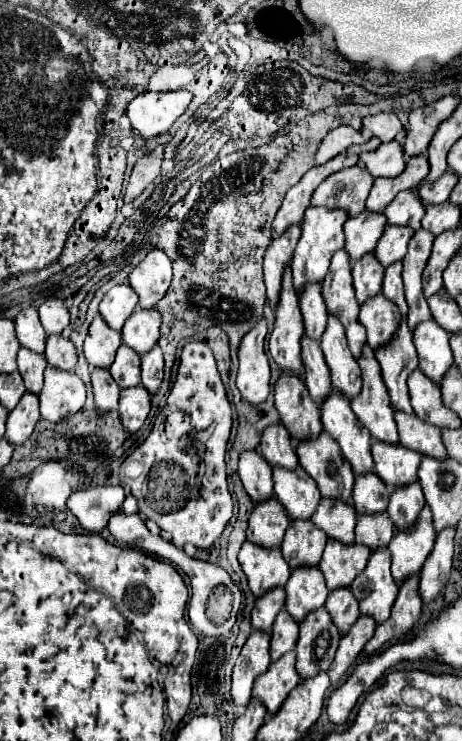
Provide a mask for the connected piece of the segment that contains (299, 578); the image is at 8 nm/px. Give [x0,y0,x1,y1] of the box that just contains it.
[286,570,328,624]

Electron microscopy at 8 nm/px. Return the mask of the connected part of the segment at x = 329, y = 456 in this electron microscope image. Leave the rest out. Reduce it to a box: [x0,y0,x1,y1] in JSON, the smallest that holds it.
[296,434,354,504]

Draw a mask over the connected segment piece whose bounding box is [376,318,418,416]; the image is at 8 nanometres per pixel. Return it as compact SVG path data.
M402 318L402 322L404 326L400 326L400 334L396 334L396 342L392 342L392 346L384 346L384 350L376 350L376 360L382 368L382 380L388 388L392 408L414 416L406 380L418 368L418 358L412 344L412 332L406 326L406 318Z

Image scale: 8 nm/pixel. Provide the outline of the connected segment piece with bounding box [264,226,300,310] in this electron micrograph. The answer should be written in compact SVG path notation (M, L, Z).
M292 226L284 238L274 238L268 246L268 254L264 256L264 282L268 288L268 304L272 310L278 308L280 292L282 292L282 278L286 268L292 262L294 248L300 238L300 226Z

